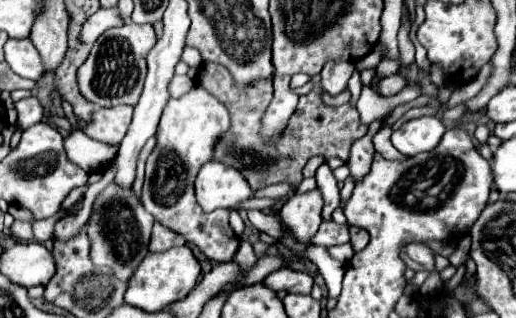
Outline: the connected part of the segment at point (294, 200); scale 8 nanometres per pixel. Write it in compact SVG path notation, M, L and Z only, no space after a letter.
M317 189L303 195L291 195L281 207L279 219L285 231L289 231L297 243L309 245L321 225L321 207L323 201Z

